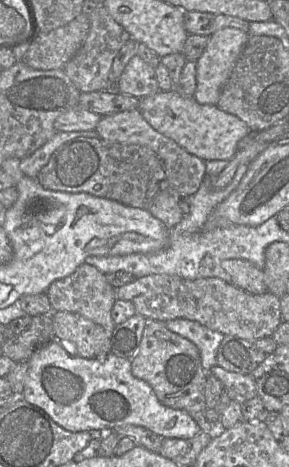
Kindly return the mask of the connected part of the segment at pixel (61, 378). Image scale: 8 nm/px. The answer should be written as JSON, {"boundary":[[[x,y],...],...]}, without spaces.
{"boundary":[[[54,339],[37,348],[27,362],[28,372],[20,398],[42,409],[67,431],[113,431],[118,426],[135,425],[147,428],[163,438],[176,439],[190,439],[202,431],[186,411],[163,405],[148,383],[133,376],[131,359],[121,358],[112,353],[93,359],[82,358],[68,353],[65,347]]]}

